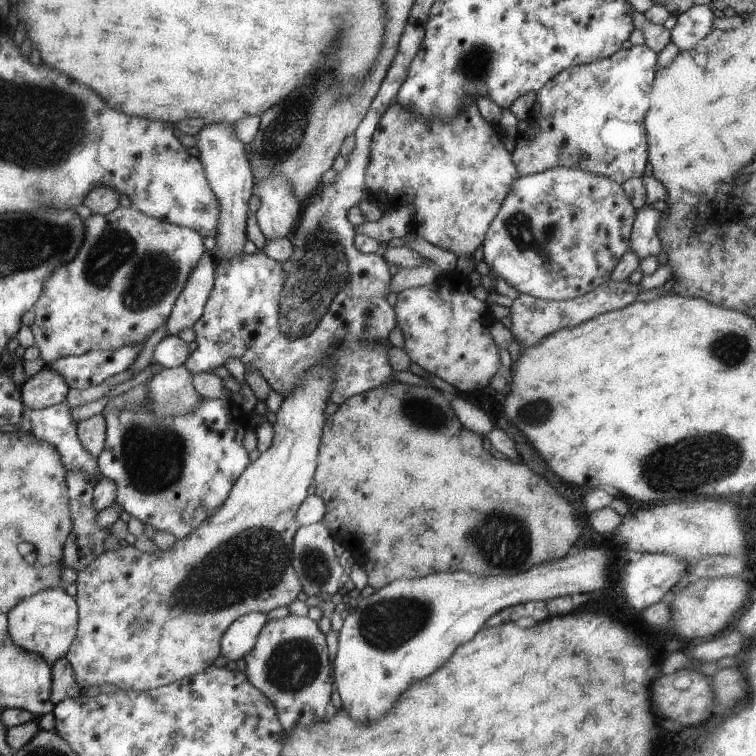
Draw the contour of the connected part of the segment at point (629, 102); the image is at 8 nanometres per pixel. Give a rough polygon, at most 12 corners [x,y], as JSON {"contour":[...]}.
{"contour":[[659,53],[568,67],[540,88],[512,156],[522,176],[618,184],[649,160]]}

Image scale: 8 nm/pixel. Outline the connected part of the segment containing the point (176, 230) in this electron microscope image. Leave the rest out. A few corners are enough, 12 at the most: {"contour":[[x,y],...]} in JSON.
{"contour":[[133,206],[35,304],[47,364],[146,342],[203,254]]}

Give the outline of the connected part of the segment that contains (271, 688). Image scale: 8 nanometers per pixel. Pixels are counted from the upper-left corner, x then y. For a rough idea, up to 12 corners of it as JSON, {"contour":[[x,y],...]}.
{"contour":[[308,615],[269,620],[243,658],[289,733],[322,720],[334,690]]}

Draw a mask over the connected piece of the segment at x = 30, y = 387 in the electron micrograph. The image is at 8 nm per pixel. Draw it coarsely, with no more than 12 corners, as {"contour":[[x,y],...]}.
{"contour":[[47,366],[25,384],[25,406],[64,403],[73,388]]}

